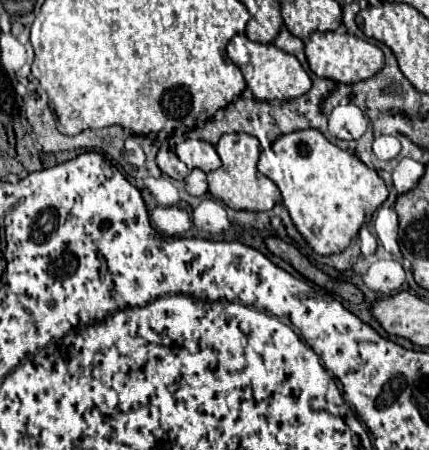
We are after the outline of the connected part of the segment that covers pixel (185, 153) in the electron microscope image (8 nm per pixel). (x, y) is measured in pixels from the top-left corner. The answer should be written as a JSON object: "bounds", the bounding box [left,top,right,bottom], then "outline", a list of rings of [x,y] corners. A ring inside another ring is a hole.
{"bounds":[175,140,221,174],"outline":[[[185,140],[185,142],[177,144],[175,152],[181,158],[181,162],[187,164],[189,170],[199,168],[205,174],[209,174],[221,166],[221,158],[219,158],[215,146],[205,140]]]}

